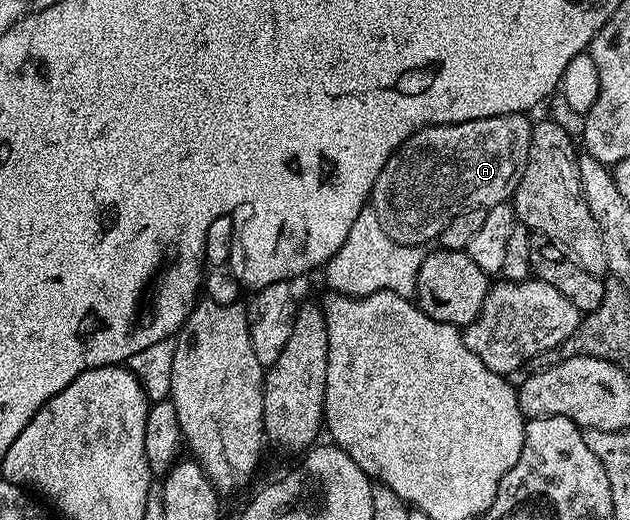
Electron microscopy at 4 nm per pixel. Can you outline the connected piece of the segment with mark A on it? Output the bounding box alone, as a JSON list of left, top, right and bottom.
[371,114,533,247]

